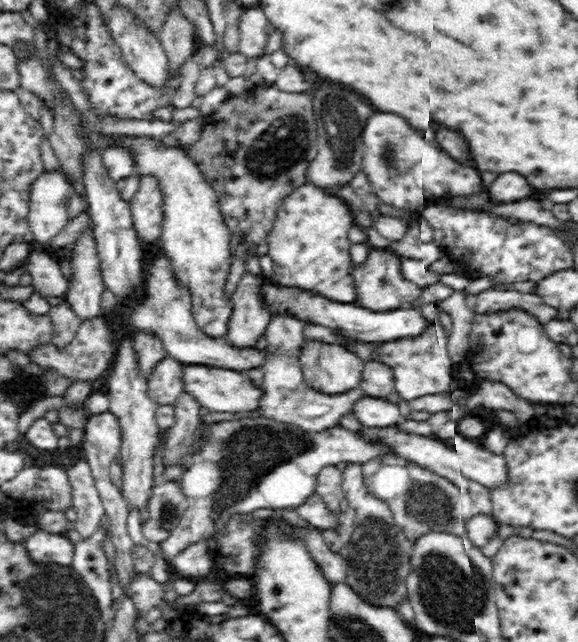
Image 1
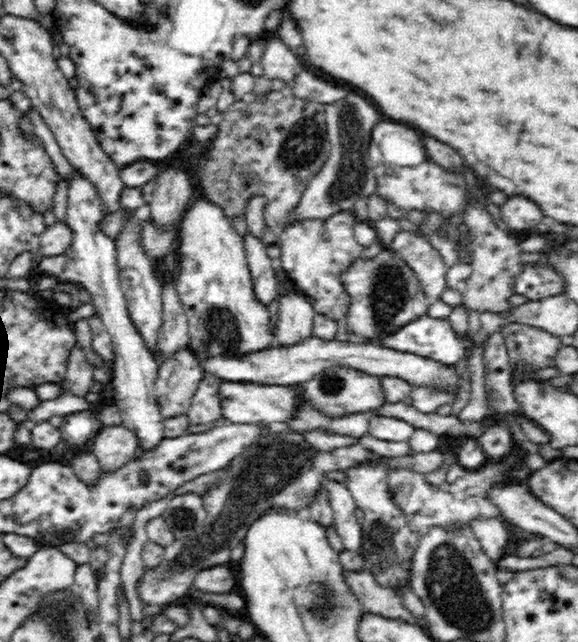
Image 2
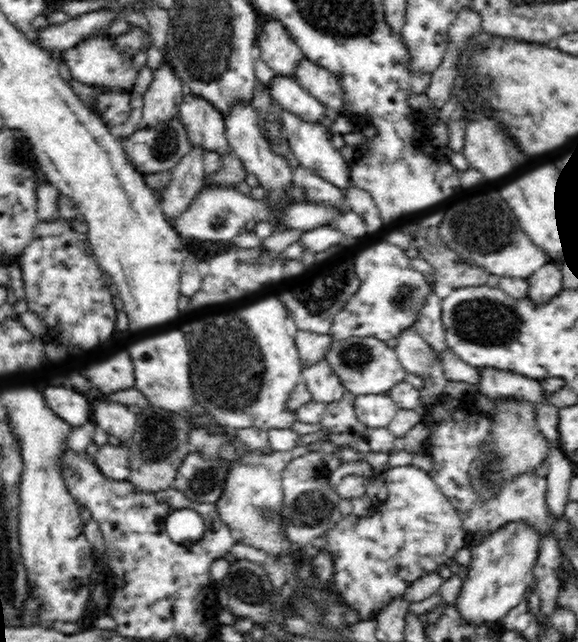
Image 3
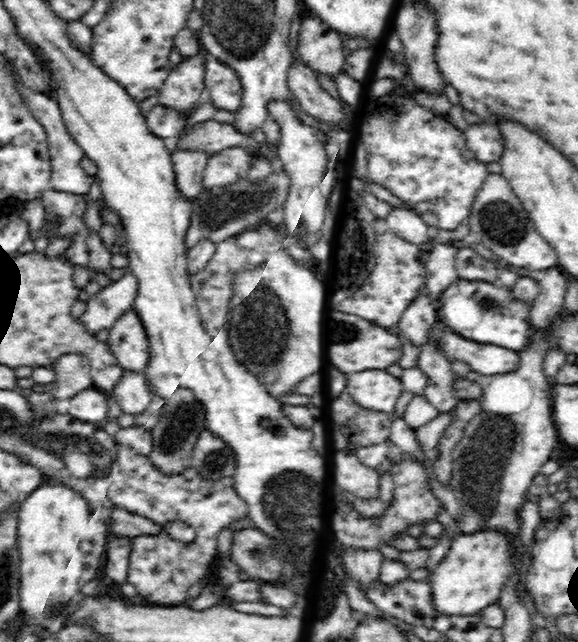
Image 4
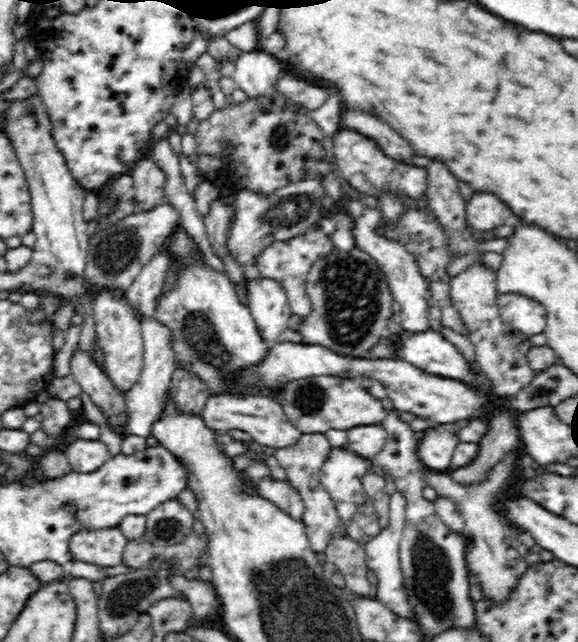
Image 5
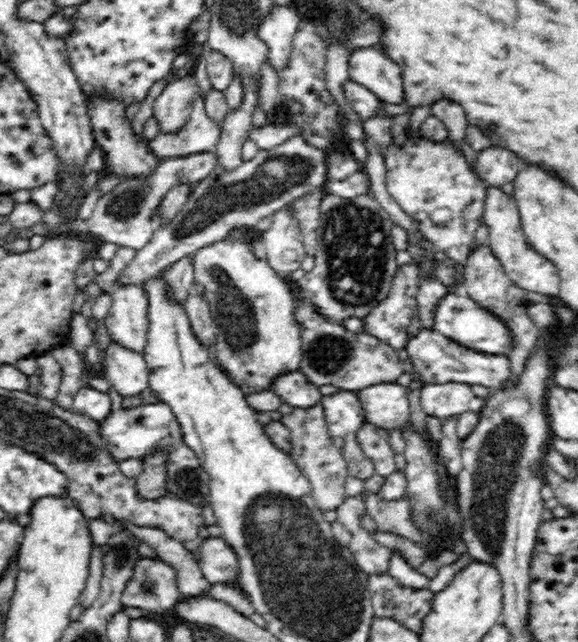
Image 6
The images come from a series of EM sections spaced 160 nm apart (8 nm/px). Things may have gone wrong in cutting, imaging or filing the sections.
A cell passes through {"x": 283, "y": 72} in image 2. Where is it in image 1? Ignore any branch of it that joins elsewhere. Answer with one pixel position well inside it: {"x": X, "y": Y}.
{"x": 255, "y": 35}

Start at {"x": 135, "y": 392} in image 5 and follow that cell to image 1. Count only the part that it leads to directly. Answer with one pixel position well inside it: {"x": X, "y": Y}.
{"x": 165, "y": 385}

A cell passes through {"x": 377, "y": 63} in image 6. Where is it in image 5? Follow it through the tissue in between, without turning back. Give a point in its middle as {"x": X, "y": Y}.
{"x": 390, "y": 143}

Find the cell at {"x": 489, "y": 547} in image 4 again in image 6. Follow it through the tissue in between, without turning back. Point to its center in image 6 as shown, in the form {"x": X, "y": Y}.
{"x": 473, "y": 603}

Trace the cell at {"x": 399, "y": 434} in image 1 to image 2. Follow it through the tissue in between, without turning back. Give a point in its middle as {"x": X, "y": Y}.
{"x": 518, "y": 507}

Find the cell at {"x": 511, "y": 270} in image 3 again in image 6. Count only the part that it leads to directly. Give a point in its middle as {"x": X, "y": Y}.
{"x": 529, "y": 269}

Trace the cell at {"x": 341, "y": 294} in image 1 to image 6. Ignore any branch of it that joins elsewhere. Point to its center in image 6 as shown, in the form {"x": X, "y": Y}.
{"x": 306, "y": 210}

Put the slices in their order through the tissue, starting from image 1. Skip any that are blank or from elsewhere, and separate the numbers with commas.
1, 2, 5, 6, 4, 3

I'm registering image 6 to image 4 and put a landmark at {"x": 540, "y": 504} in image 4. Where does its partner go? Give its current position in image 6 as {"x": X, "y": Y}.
{"x": 544, "y": 515}

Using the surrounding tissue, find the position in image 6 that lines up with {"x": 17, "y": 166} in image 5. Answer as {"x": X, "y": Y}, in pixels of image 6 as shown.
{"x": 34, "y": 119}

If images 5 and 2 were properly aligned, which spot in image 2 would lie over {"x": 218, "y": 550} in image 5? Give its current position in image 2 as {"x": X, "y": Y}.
{"x": 238, "y": 535}

